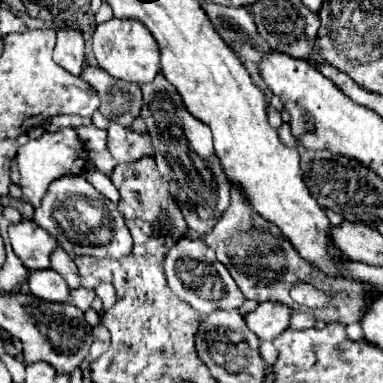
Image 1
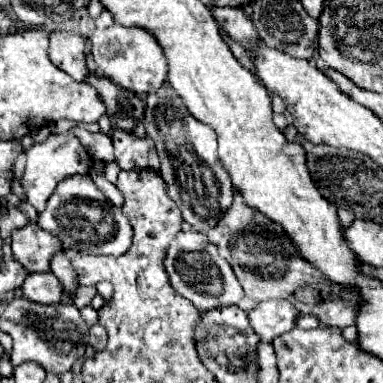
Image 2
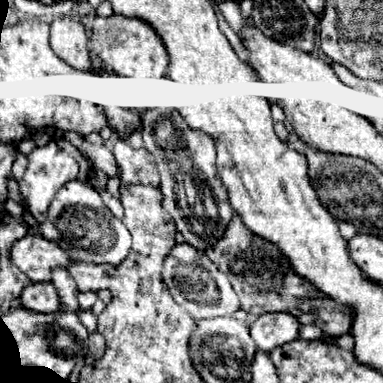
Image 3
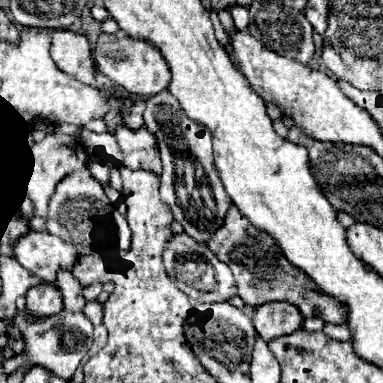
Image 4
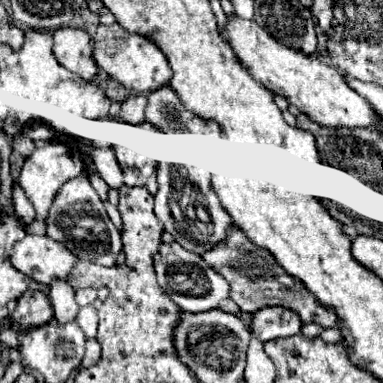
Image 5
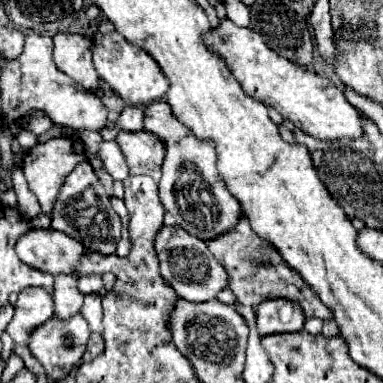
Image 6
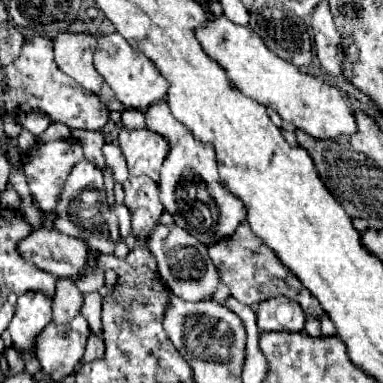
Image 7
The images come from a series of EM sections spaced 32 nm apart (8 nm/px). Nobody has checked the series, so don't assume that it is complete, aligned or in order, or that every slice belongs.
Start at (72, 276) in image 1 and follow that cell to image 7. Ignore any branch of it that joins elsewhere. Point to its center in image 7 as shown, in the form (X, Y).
(68, 300)

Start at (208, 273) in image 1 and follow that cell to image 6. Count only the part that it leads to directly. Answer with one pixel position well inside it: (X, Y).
(185, 261)

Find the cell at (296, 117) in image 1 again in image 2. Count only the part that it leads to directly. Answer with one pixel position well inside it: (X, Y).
(324, 115)

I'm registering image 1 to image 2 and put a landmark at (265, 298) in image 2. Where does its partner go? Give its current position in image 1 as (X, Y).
(262, 300)

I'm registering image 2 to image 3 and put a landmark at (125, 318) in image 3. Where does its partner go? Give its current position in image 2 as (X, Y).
(125, 308)

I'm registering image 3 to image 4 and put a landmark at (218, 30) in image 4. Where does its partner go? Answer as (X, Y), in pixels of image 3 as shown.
(219, 20)

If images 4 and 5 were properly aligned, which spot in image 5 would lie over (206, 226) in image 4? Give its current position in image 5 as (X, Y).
(202, 238)

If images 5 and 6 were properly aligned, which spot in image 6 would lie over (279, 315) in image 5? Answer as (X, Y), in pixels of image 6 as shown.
(281, 310)

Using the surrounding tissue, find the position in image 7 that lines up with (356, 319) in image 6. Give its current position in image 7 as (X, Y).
(356, 319)

